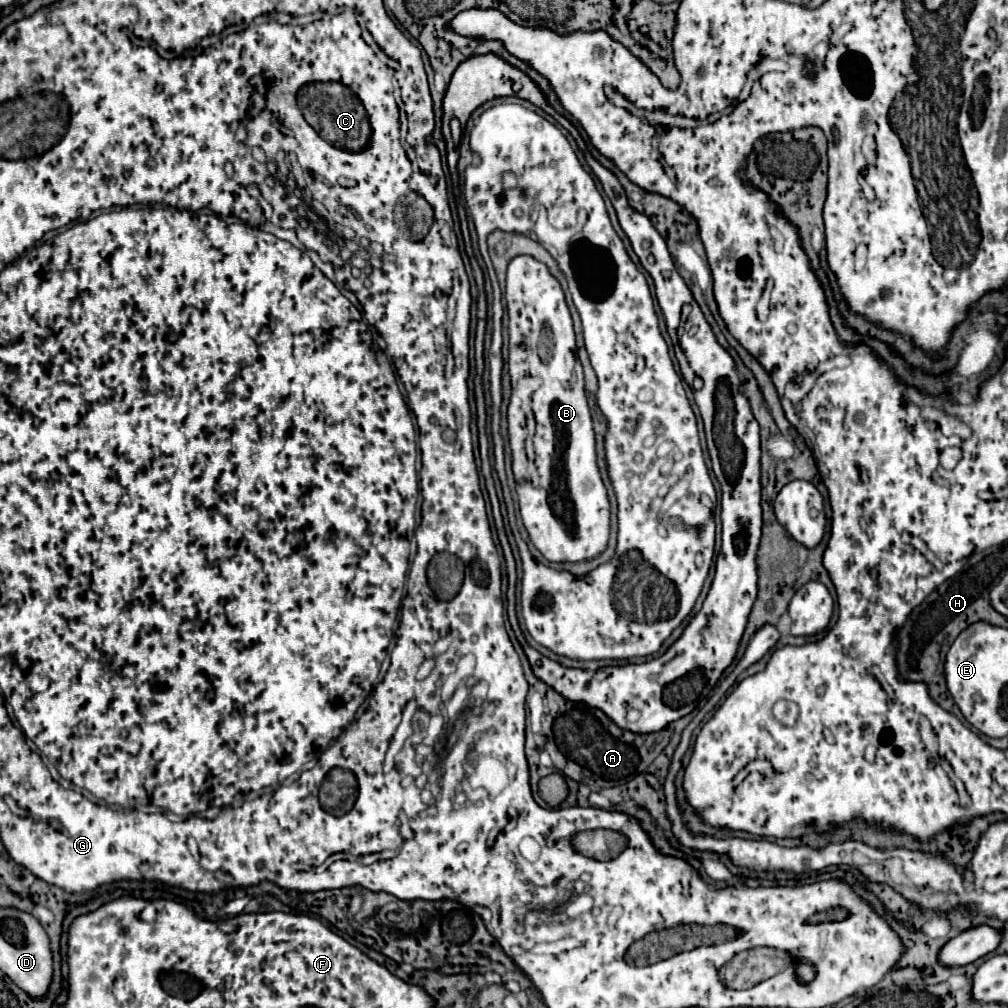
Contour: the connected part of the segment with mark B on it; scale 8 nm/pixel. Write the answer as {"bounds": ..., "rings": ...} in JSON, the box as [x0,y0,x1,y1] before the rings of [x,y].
{"bounds":[506,256,610,562],"rings":[[[516,256],[508,264],[506,276],[506,310],[508,310],[508,372],[516,382],[524,374],[536,374],[542,378],[542,386],[530,396],[530,408],[536,422],[534,444],[534,472],[528,470],[528,454],[524,448],[528,436],[526,416],[508,416],[508,442],[512,450],[512,472],[516,480],[516,494],[520,516],[532,544],[550,562],[580,562],[598,556],[610,536],[610,502],[596,466],[596,440],[592,430],[590,408],[584,394],[584,374],[580,360],[576,358],[576,340],[570,310],[564,300],[564,292],[548,268],[530,256]]]}

